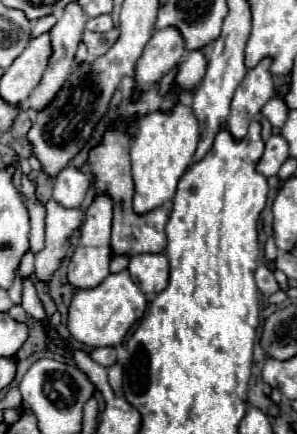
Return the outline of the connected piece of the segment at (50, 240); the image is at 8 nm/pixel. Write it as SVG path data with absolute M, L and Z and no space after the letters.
M55 200L47 202L47 242L41 252L35 254L35 274L43 282L51 280L51 274L59 268L59 262L71 246L71 236L83 224L83 212L79 208L65 208Z

